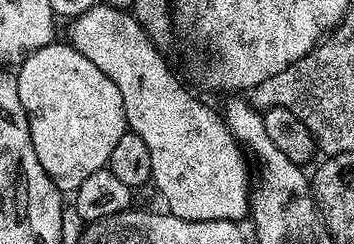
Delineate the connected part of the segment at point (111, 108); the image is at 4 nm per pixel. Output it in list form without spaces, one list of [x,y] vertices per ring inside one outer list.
[[[70,43],[59,44],[41,47],[23,60],[17,69],[17,91],[21,95],[21,107],[25,107],[33,151],[37,151],[41,167],[45,167],[49,179],[53,179],[61,191],[74,191],[81,187],[81,183],[85,183],[85,179],[89,179],[89,175],[93,175],[93,171],[108,164],[113,147],[123,133],[128,132],[128,128],[123,96],[121,91],[117,91],[113,79],[97,71],[97,67],[93,67],[93,63],[89,63],[89,59],[85,59],[85,55],[81,55],[81,51],[77,51]]]

